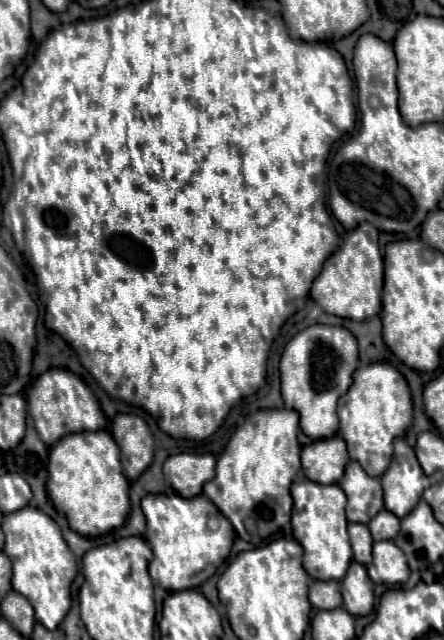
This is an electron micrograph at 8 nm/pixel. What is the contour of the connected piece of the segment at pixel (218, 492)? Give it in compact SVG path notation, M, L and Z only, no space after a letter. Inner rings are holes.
M281 408L281 410L259 410L251 414L235 432L235 436L227 442L223 454L217 458L217 474L203 488L203 494L229 518L237 536L251 544L261 544L271 534L279 532L285 524L289 524L293 500L289 496L289 486L301 470L299 452L301 444L297 442L299 432L299 414Z

